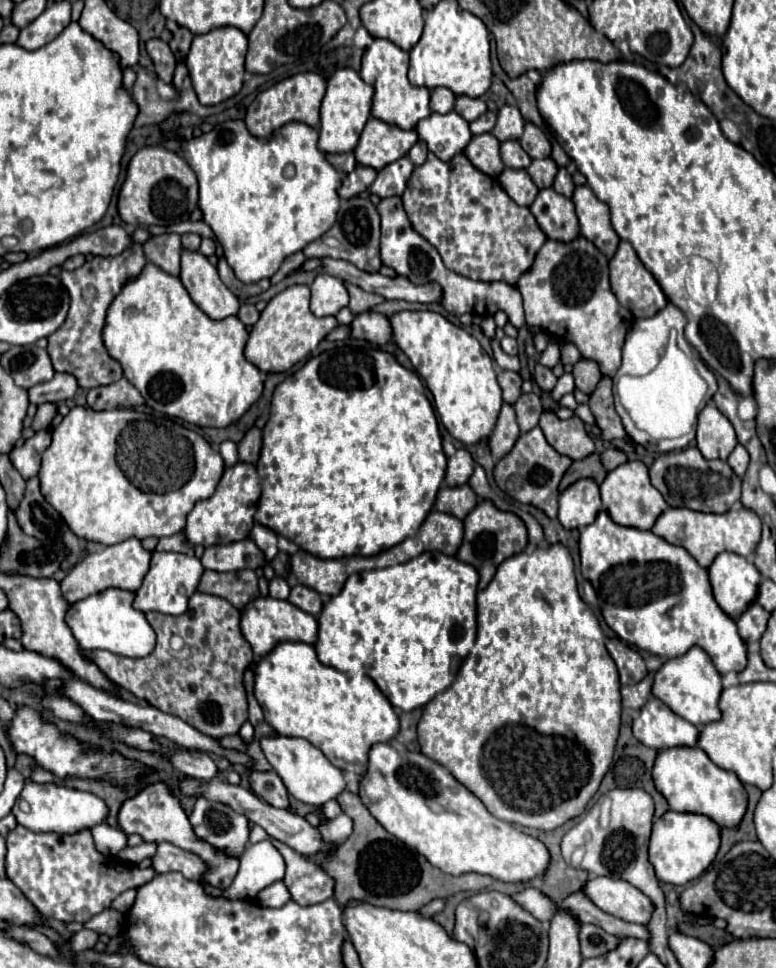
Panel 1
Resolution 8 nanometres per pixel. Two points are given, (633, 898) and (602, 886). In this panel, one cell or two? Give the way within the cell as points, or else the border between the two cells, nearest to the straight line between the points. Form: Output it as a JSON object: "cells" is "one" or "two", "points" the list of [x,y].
{"cells":"one","points":[[618,890]]}

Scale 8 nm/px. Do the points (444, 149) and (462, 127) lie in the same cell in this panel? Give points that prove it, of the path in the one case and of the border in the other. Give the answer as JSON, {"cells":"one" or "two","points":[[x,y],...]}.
{"cells":"one","points":[[462,139]]}

